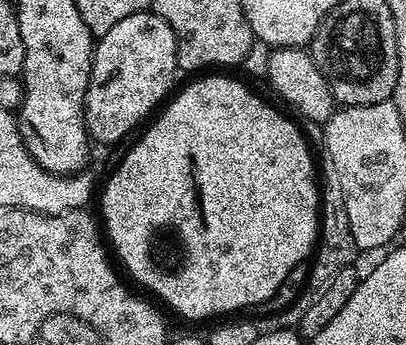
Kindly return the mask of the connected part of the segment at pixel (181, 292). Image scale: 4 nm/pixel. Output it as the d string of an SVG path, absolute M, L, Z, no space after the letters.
M214 75L199 76L202 77L199 81L184 86L178 94L175 92L165 102L161 112L141 130L142 138L123 155L118 170L107 179L106 186L103 189L101 186L100 189L104 233L108 241L110 236L109 244L112 249L114 244L114 249L122 260L121 268L126 268L147 289L147 294L155 293L168 308L175 309L180 316L187 317L190 321L202 321L217 313L234 315L237 314L234 313L237 309L250 311L256 303L264 303L264 299L272 296L276 287L288 279L288 271L303 264L307 260L305 257L309 258L315 252L320 232L320 188L314 182L314 157L310 154L310 145L306 142L305 135L280 110L273 109L264 98L257 97L244 82L237 81L234 77L210 76Z

